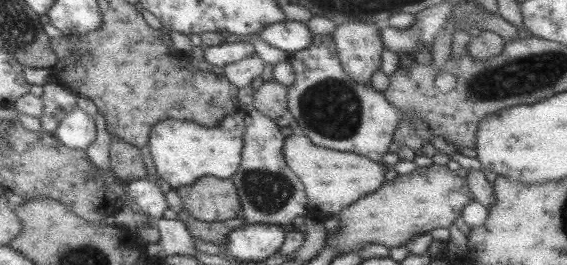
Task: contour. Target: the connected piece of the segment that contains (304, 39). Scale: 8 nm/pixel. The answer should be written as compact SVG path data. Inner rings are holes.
M284 20L269 25L257 34L270 46L291 54L308 49L314 43L314 34L308 29L306 21Z

